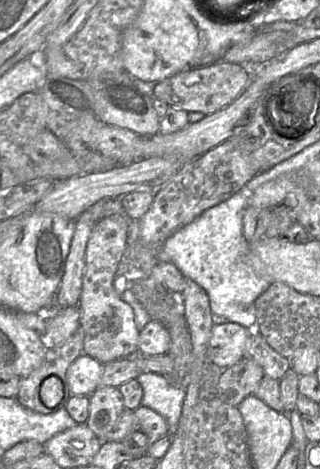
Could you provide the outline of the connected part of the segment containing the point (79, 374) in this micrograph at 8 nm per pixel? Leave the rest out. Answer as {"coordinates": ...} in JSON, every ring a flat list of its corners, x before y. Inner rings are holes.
{"coordinates":[[79,356,67,370,70,394,84,397,94,393,99,388,103,366,90,356]]}

